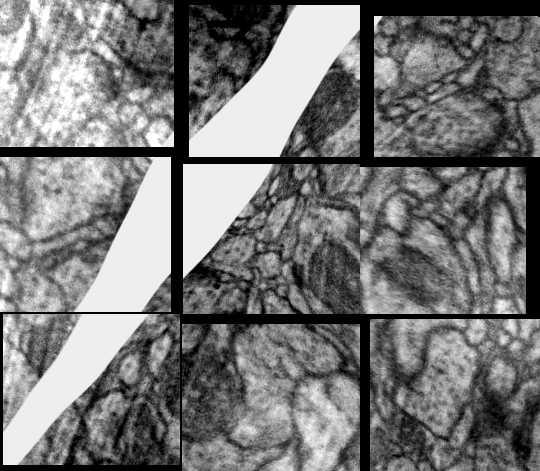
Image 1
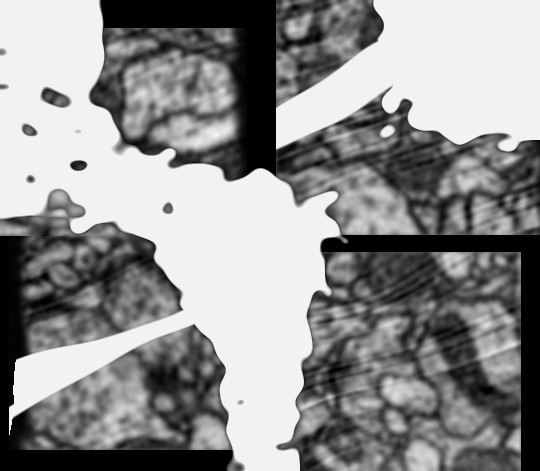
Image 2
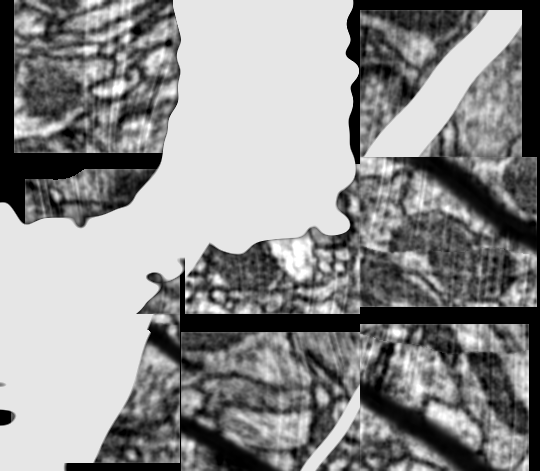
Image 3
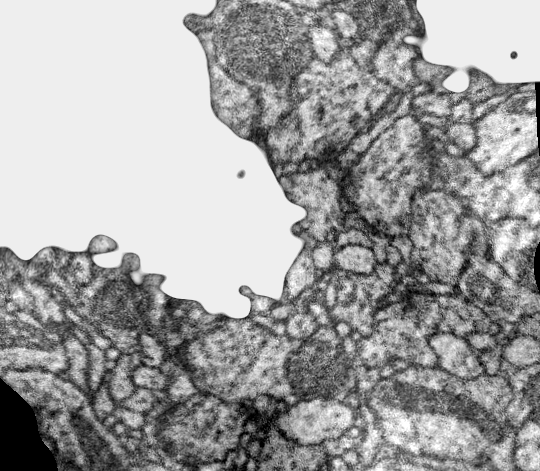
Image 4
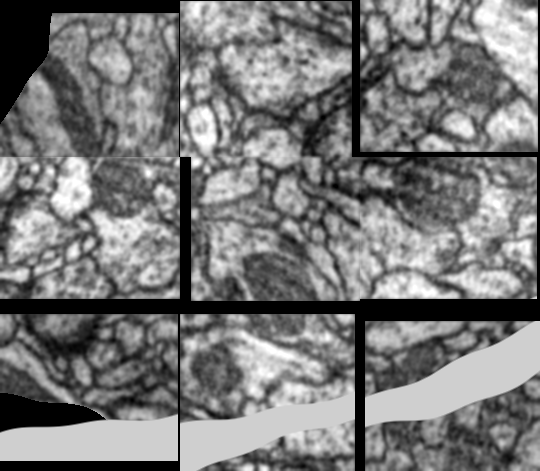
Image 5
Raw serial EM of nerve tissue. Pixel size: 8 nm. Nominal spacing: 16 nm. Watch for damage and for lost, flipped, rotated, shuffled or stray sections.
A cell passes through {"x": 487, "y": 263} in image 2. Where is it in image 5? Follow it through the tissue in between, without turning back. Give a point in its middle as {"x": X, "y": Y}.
{"x": 43, "y": 182}

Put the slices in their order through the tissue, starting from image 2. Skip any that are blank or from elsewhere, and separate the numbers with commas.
2, 4, 3, 1, 5

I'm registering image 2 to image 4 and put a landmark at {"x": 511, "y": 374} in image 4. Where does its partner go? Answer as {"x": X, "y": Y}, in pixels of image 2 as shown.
{"x": 445, "y": 441}

